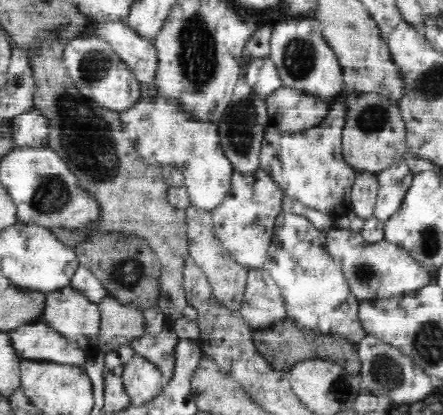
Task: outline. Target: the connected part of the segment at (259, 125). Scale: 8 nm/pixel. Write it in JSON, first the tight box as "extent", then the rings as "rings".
{"extent":[217,73,268,173],"rings":[[[240,73],[232,101],[227,105],[223,116],[218,121],[217,130],[222,151],[230,160],[233,171],[250,173],[256,171],[261,165],[259,157],[268,119],[265,100],[248,86],[245,75],[246,73]]]}

